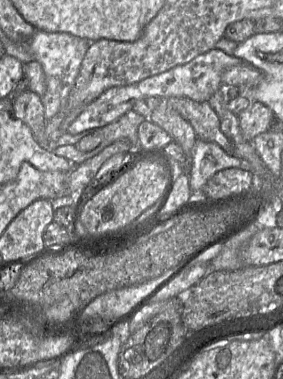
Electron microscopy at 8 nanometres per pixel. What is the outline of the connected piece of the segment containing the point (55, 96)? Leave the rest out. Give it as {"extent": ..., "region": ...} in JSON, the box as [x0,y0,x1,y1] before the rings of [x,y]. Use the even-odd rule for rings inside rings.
{"extent":[29,30,90,122],"region":[[[36,30],[29,40],[30,52],[34,60],[38,61],[45,73],[47,88],[41,97],[46,122],[54,117],[60,109],[65,108],[65,102],[79,74],[84,56],[90,46],[90,41],[68,33],[48,33]]]}

